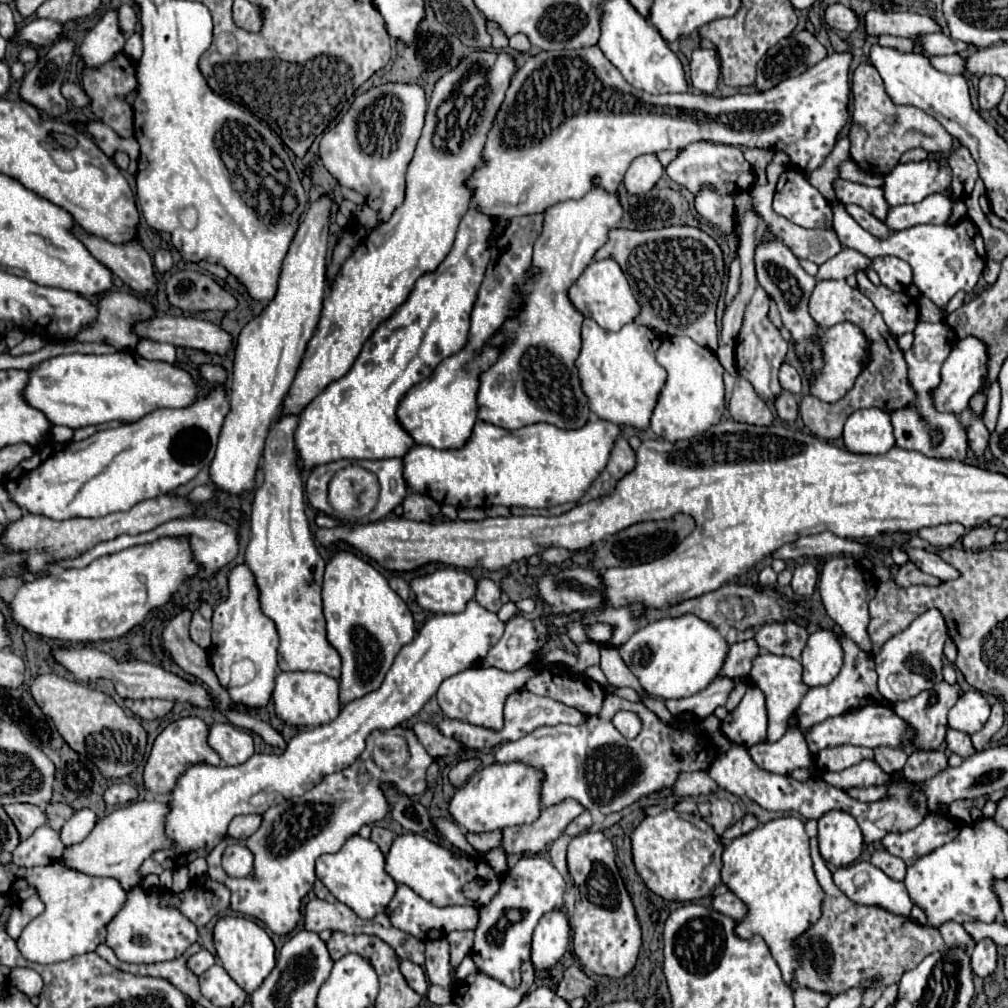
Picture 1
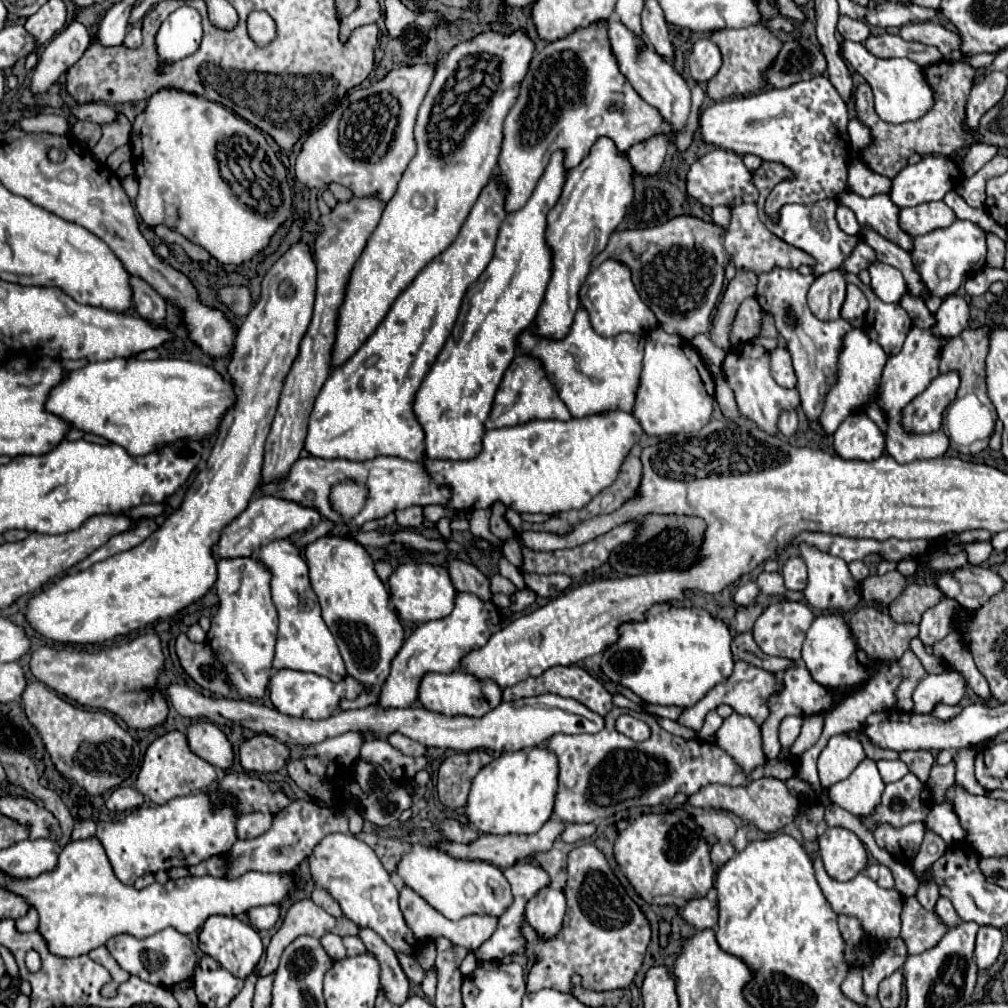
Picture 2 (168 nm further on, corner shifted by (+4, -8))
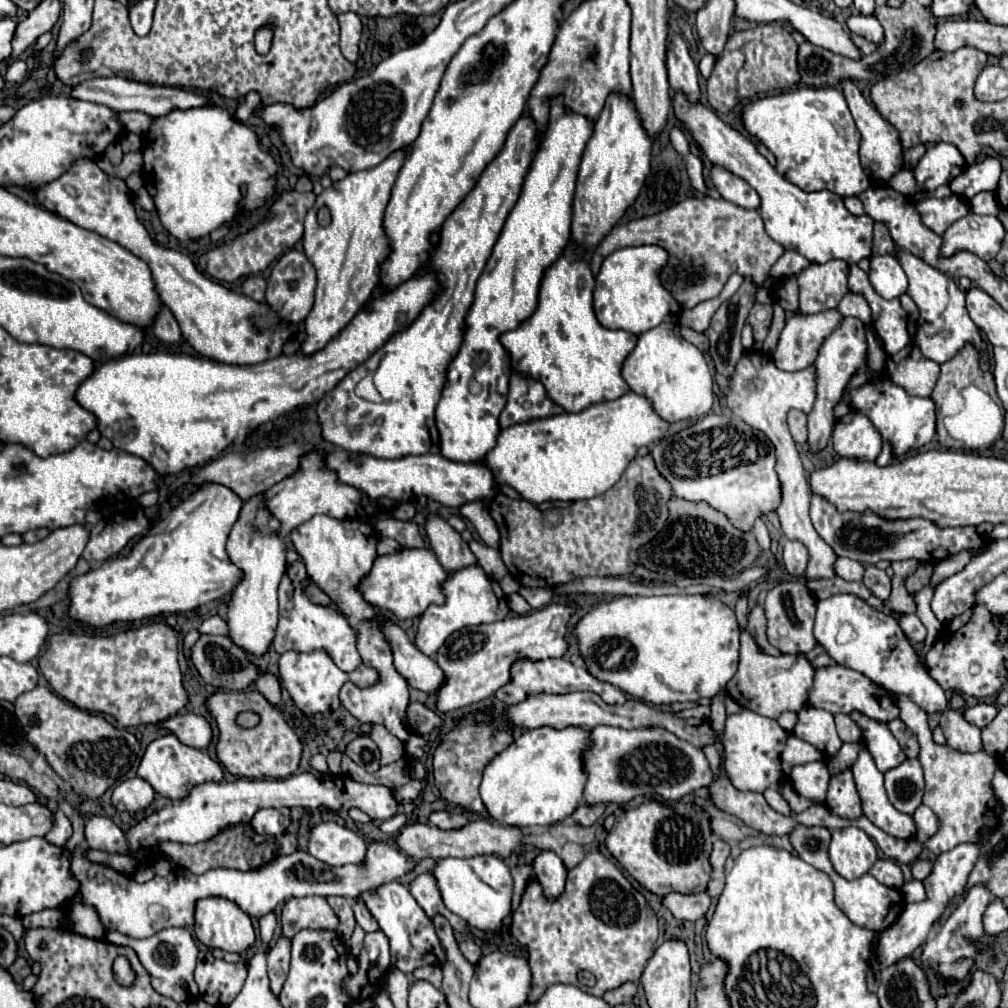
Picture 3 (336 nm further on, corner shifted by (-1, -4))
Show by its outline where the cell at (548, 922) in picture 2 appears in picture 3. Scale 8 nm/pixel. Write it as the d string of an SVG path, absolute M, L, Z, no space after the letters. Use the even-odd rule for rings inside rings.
M543 851L541 855L537 855L533 867L537 873L537 881L543 887L543 895L547 899L561 897L561 893L565 891L565 879L567 879L567 869L561 863L561 859L551 851Z

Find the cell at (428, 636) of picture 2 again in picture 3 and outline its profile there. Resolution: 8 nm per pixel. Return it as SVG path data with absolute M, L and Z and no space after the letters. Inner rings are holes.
M479 565L461 569L453 575L449 575L447 581L443 583L443 593L447 597L445 605L427 607L427 611L421 615L421 621L419 621L419 627L415 633L415 641L413 641L415 647L429 657L435 657L435 653L445 645L445 641L451 637L451 633L455 633L463 627L483 625L483 623L505 619L509 613L507 597L501 591L499 583L495 579L491 579Z

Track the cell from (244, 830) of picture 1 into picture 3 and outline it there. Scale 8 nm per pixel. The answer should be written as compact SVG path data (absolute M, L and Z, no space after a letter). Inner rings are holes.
M259 809L251 819L251 827L259 835L279 835L289 827L289 809Z

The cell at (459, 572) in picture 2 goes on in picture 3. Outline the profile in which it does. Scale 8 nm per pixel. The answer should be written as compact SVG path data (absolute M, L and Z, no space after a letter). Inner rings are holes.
M429 515L425 531L427 531L427 537L431 541L431 549L435 551L437 559L441 557L441 565L447 573L455 573L463 567L477 565L477 559L471 553L469 545L441 517Z

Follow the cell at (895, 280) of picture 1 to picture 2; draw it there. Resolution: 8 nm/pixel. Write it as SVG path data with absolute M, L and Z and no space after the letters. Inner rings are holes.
M874 261L868 271L872 277L870 285L878 299L882 299L884 303L898 303L902 299L902 295L906 293L906 281L898 269L882 261Z

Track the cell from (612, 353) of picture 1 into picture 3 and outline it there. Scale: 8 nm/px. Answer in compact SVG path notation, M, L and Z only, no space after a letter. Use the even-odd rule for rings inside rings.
M567 245L561 259L545 271L535 313L517 329L501 335L501 343L511 355L511 367L543 381L547 395L569 413L579 413L591 403L611 401L629 393L621 369L637 345L637 335L599 325L591 303L593 287L595 279L589 263L581 259L575 245Z

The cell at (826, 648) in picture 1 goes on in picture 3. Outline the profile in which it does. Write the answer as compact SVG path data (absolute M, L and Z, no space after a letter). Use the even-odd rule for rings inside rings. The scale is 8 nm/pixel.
M845 593L819 601L813 635L837 665L863 673L871 683L877 683L891 693L907 695L923 711L941 713L949 707L947 693L929 677L925 665L919 663L919 655L897 621L881 611L875 611L863 599Z

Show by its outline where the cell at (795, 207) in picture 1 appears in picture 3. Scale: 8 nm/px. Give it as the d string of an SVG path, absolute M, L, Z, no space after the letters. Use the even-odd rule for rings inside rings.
M675 91L671 93L671 103L675 109L675 117L685 125L691 139L699 145L701 153L713 165L721 165L737 177L745 179L759 193L763 203L759 211L765 221L765 231L771 239L775 239L789 251L801 253L811 263L827 263L831 259L841 259L853 265L859 263L863 257L871 255L871 217L851 215L843 205L843 197L831 191L805 193L799 187L791 185L771 167L771 163L763 155L757 153L757 147L747 137L725 125L713 109L703 107L699 101L689 101L687 95Z

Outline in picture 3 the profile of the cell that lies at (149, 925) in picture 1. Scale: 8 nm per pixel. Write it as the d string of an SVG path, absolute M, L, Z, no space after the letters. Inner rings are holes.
M181 927L163 929L163 931L159 931L159 933L155 933L147 939L133 939L133 937L127 937L119 931L111 931L105 937L107 937L109 943L131 947L137 953L141 965L151 975L151 985L157 993L163 993L165 997L171 997L175 1001L193 1001L193 999L199 997L197 985L195 985L195 979L193 979L199 949L197 949L197 943L195 943L193 935L187 929L181 929Z

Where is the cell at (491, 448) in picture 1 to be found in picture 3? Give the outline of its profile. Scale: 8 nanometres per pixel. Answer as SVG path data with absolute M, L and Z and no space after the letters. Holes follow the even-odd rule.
M633 391L615 399L595 403L581 413L561 413L547 419L537 419L529 423L511 425L501 429L497 437L497 445L485 455L483 465L493 473L495 483L513 487L525 501L529 503L545 503L545 501L579 501L591 499L607 489L611 489L627 469L629 461L637 455L637 449L643 445L651 445L663 437L669 423L663 421L649 405L649 401Z

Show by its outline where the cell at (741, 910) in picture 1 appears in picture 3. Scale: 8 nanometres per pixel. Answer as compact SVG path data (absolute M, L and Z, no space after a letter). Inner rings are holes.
M669 893L663 897L663 905L675 915L675 919L697 921L705 917L711 905L711 897L707 893L691 893L691 895Z

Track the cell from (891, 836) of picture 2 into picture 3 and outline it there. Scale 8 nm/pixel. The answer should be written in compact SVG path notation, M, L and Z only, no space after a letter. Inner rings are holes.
M867 747L861 749L859 759L851 767L857 793L861 797L861 809L863 815L881 831L897 837L897 839L913 839L917 829L913 817L899 813L887 799L885 785L883 785L883 773L877 769L871 753Z

